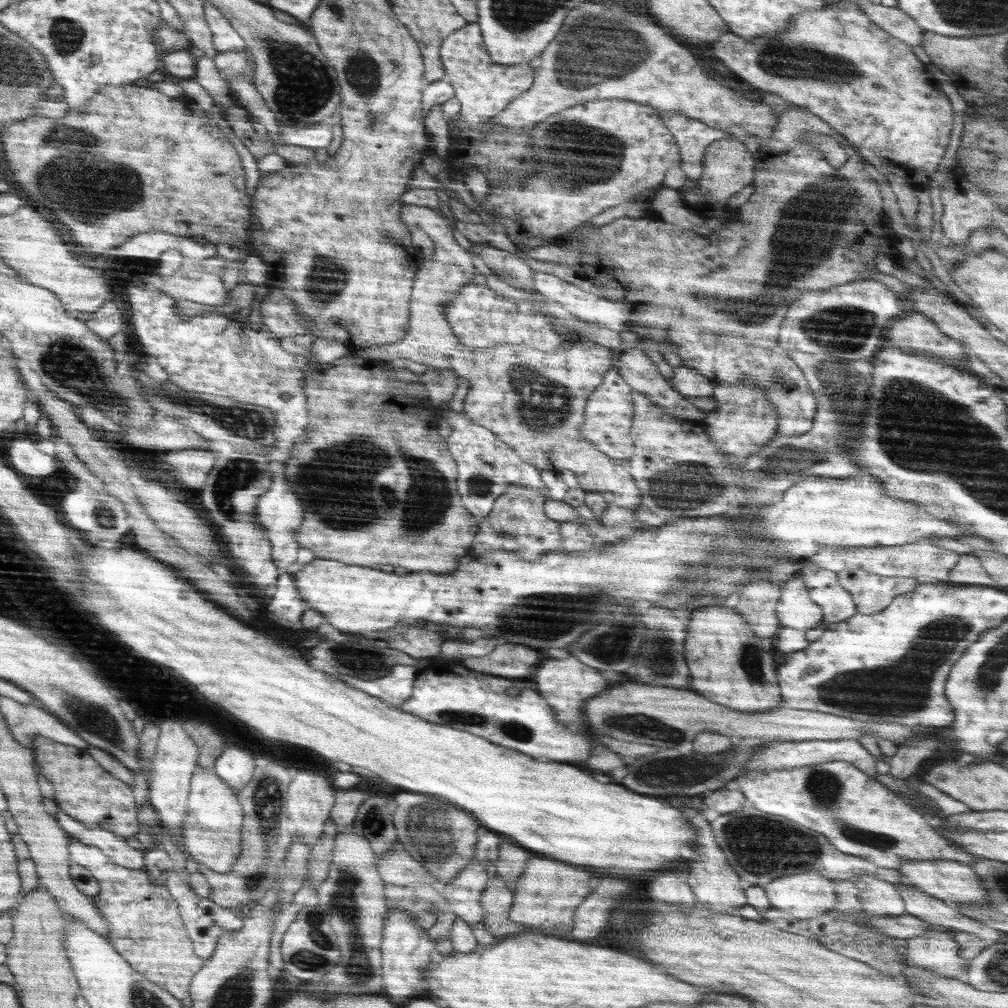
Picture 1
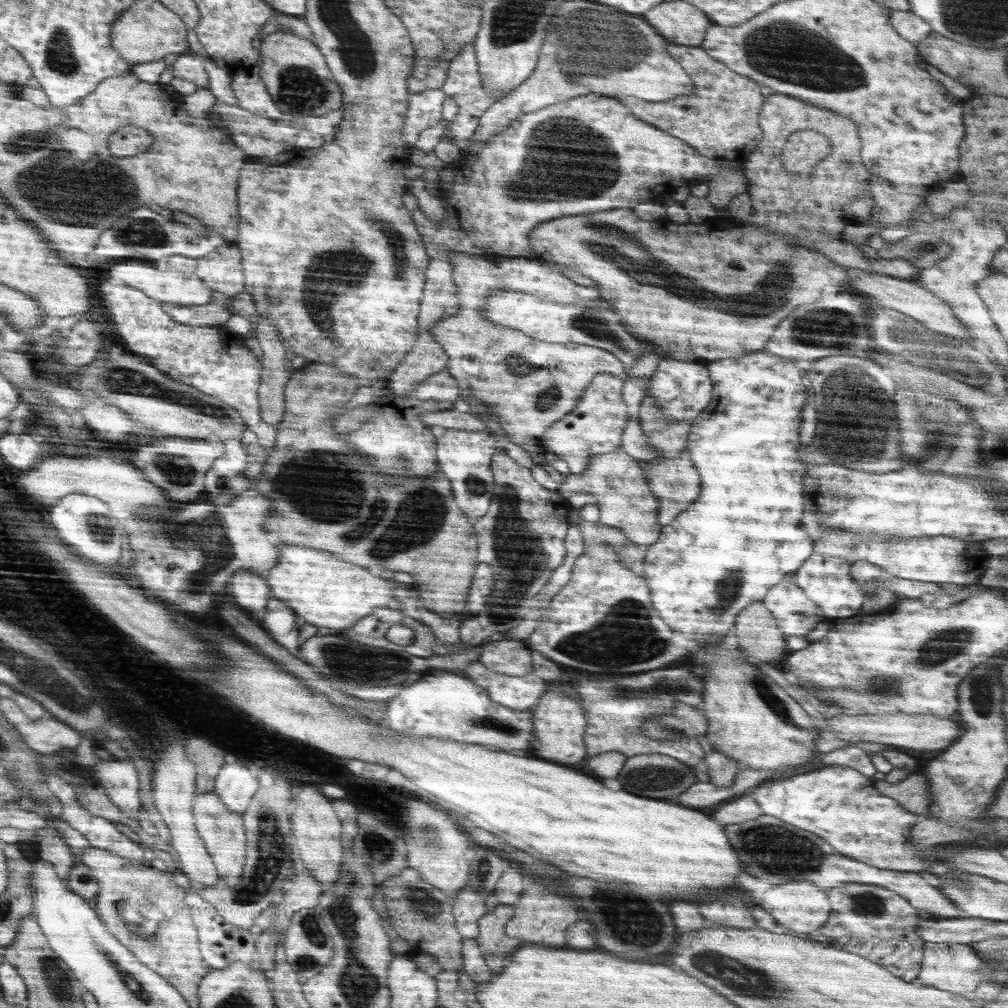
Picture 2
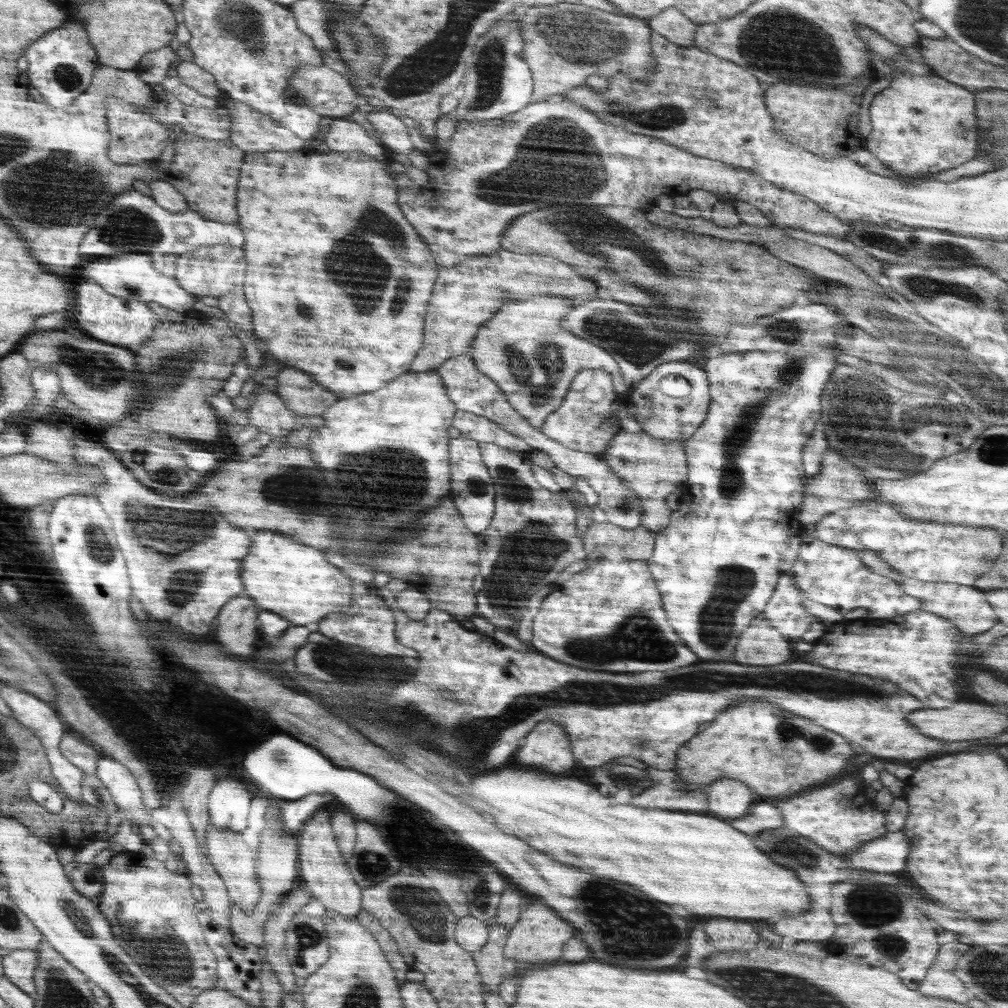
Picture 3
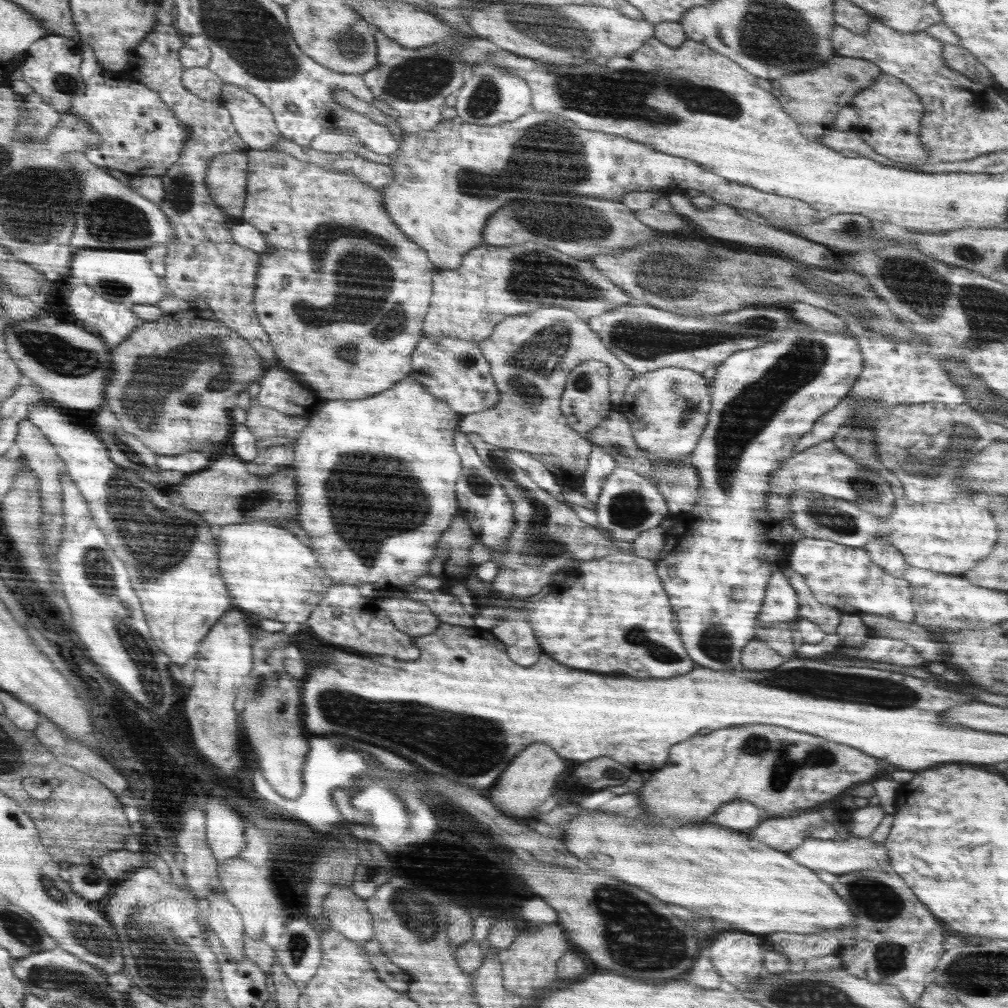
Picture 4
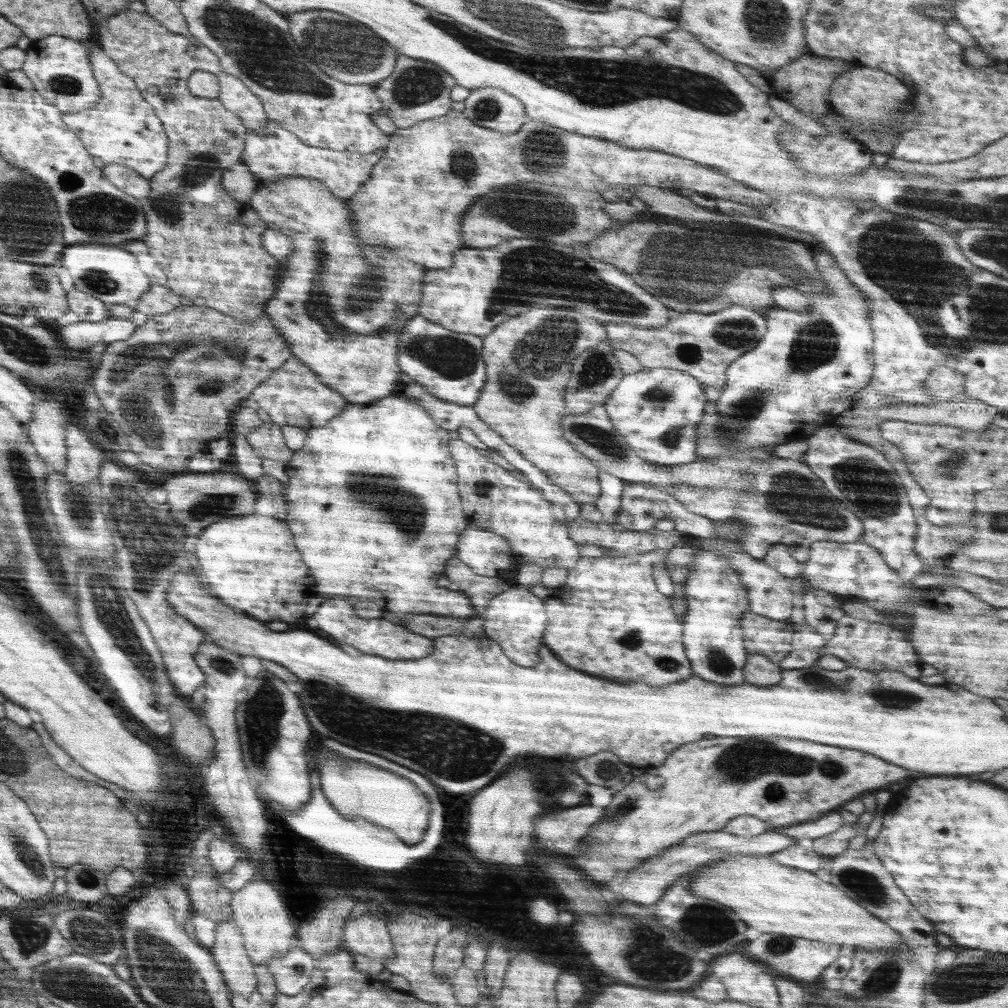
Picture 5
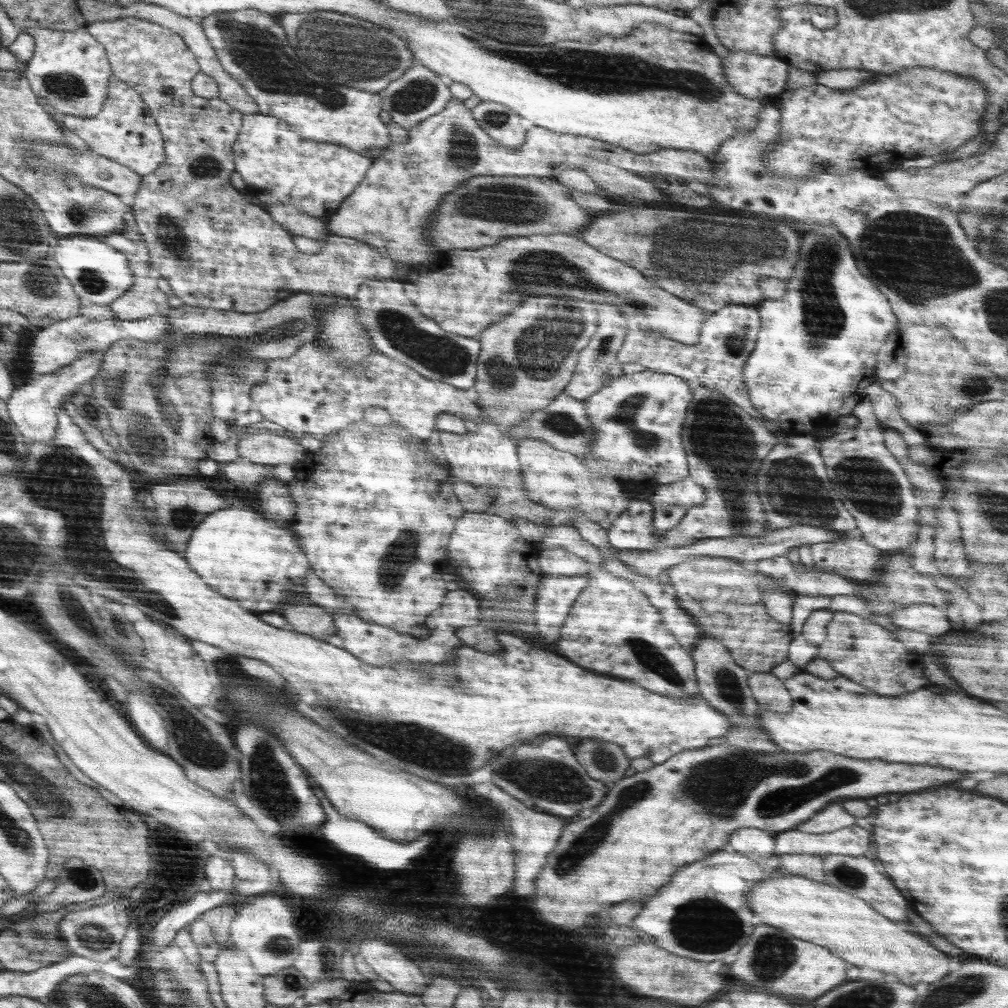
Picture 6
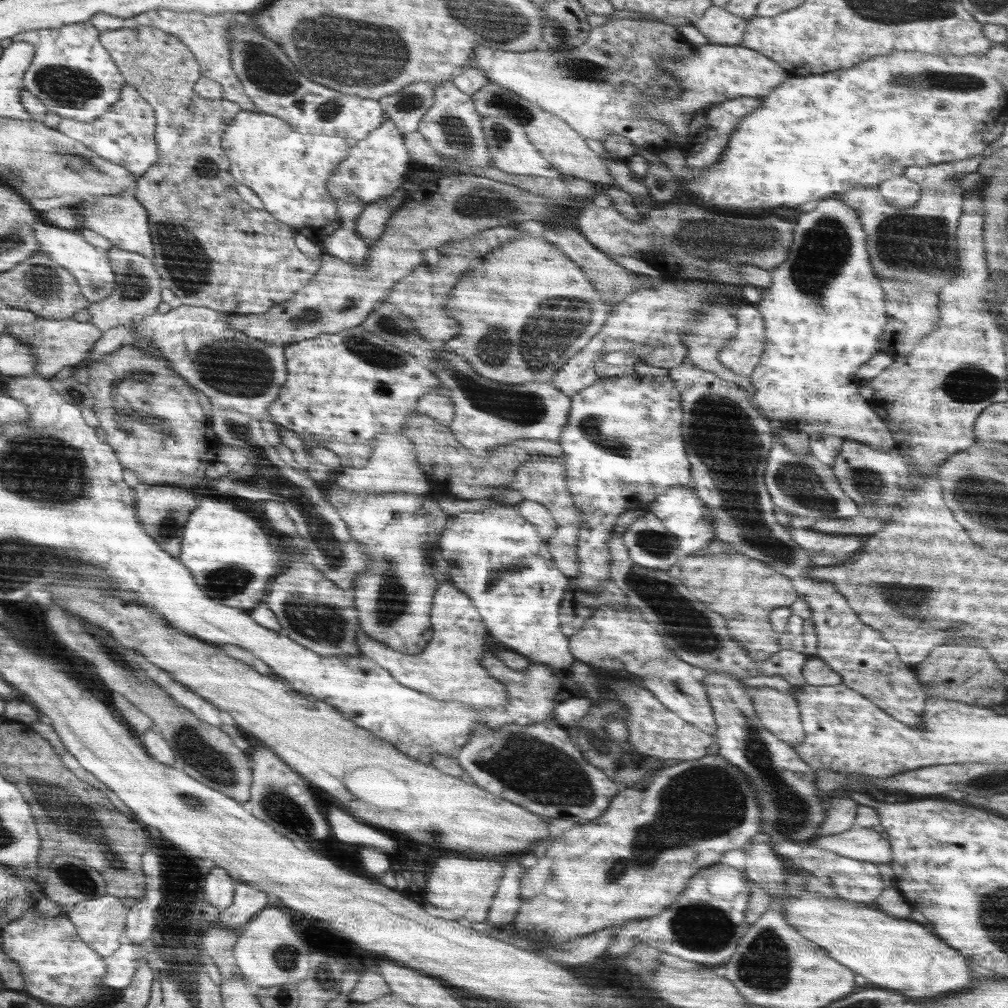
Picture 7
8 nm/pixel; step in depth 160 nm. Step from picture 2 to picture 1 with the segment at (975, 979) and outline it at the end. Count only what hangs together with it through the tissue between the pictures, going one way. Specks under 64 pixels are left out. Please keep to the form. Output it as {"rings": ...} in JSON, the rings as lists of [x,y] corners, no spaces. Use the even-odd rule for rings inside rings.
{"rings":[[[930,929],[921,935],[904,939],[905,956],[918,968],[958,980],[958,973],[969,967],[969,960],[959,955],[952,936]]]}

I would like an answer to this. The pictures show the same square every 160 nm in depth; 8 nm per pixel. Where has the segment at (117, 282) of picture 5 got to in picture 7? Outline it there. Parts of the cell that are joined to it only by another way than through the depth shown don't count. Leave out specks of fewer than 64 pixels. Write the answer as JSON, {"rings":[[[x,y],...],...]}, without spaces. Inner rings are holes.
{"rings":[[[44,226],[44,230],[38,230],[38,234],[35,235],[37,240],[42,240],[39,242],[42,254],[50,255],[50,258],[55,260],[60,267],[66,268],[72,276],[77,277],[86,300],[96,304],[98,301],[108,299],[113,294],[114,288],[116,288],[114,270],[104,252],[96,252],[96,247],[84,240],[80,234],[68,232],[68,230],[56,228],[56,226]]]}

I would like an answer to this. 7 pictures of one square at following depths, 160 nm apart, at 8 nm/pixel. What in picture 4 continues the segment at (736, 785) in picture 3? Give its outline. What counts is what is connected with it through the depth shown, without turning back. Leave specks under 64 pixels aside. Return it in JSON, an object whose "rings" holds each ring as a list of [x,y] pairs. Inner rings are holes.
{"rings":[[[729,800],[710,816],[712,824],[732,830],[750,830],[762,822],[762,810],[747,800]]]}

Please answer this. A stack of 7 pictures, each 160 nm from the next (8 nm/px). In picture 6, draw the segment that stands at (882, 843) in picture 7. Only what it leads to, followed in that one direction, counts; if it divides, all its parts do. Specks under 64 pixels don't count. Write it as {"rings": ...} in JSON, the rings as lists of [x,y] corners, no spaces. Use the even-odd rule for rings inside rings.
{"rings":[[[852,825],[840,830],[822,834],[808,834],[799,830],[779,832],[774,838],[774,850],[780,854],[845,854],[848,856],[869,856],[870,832]]]}

